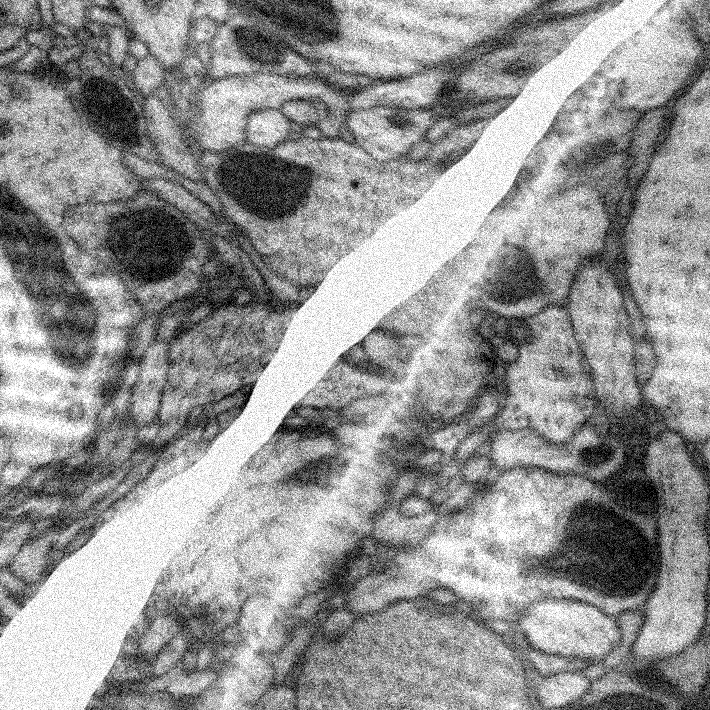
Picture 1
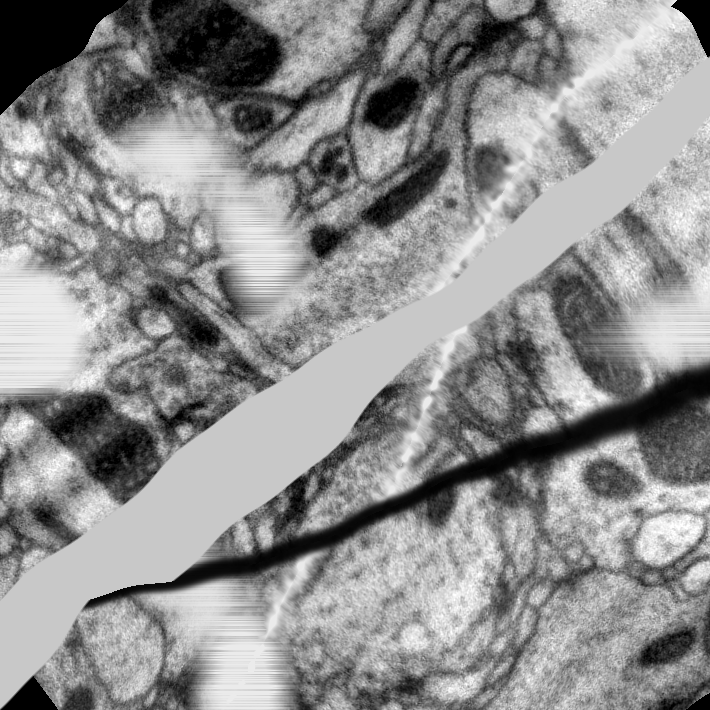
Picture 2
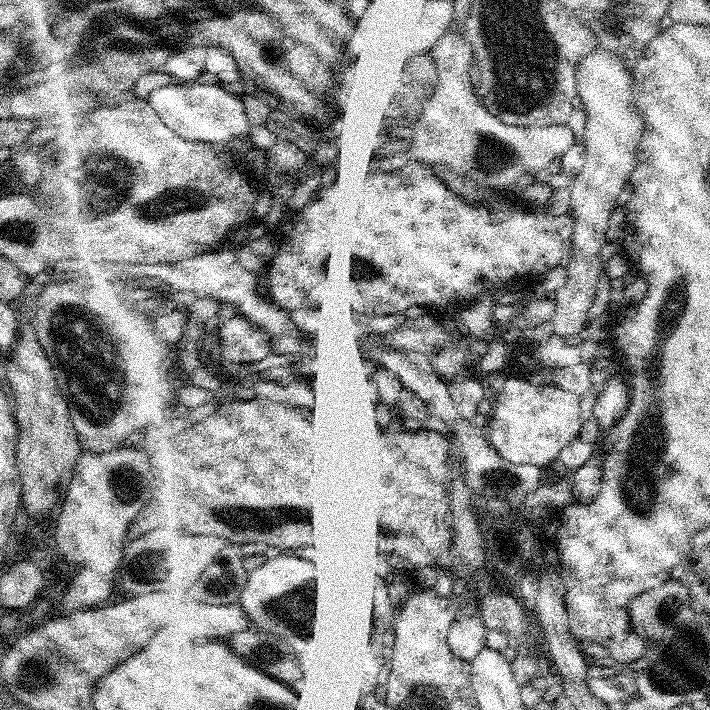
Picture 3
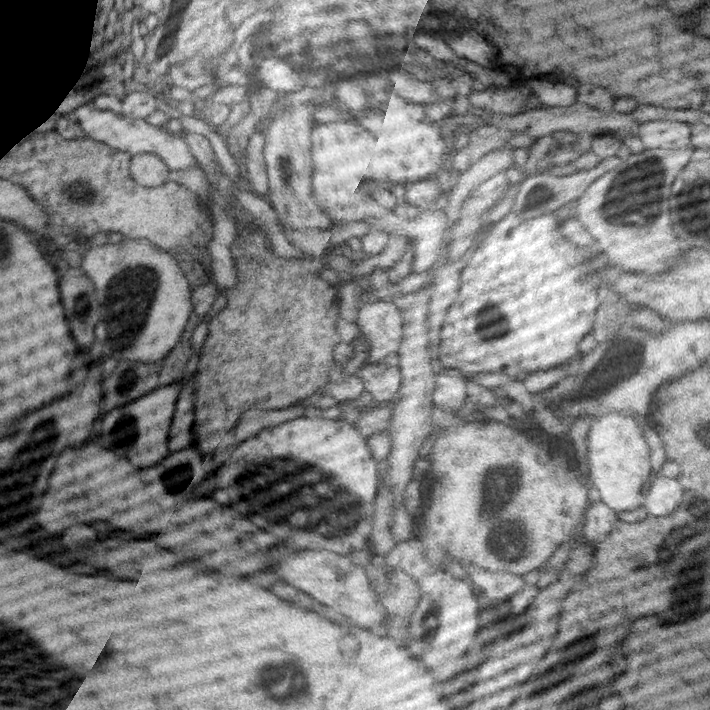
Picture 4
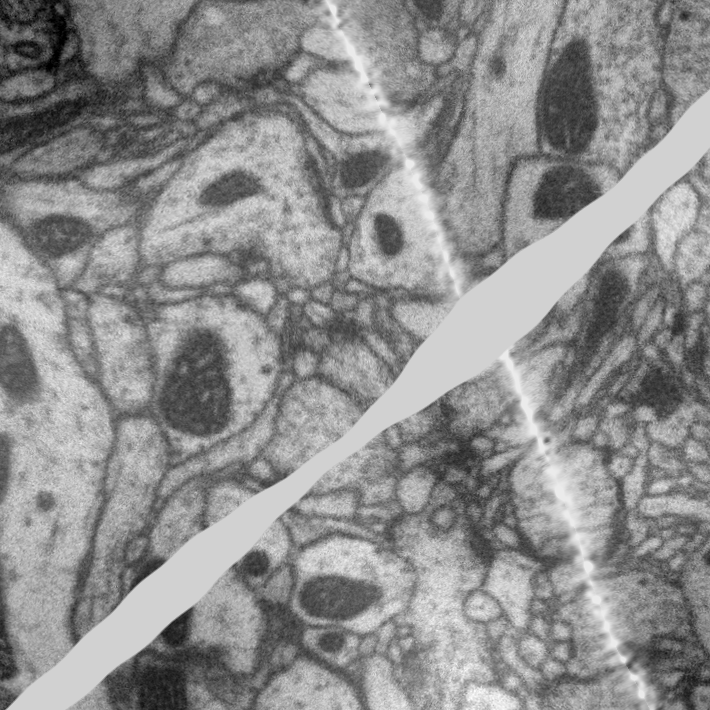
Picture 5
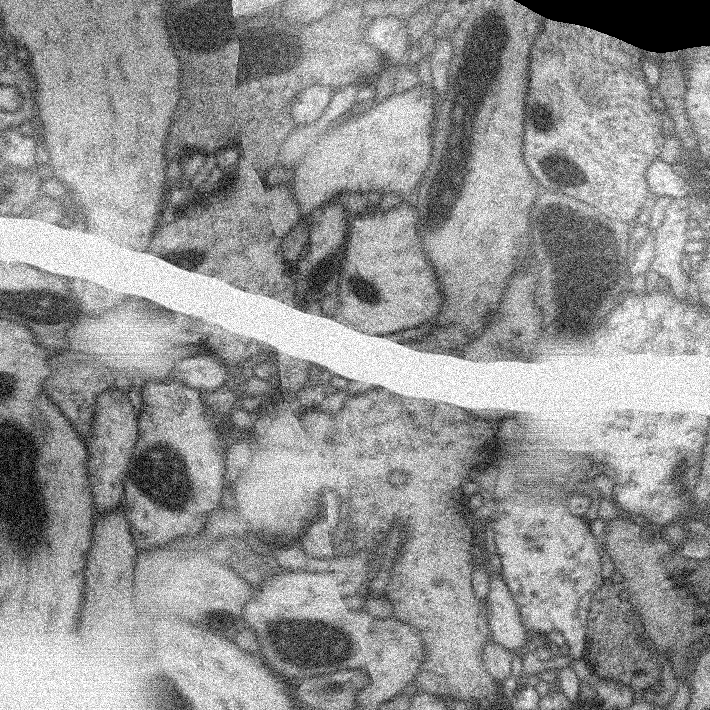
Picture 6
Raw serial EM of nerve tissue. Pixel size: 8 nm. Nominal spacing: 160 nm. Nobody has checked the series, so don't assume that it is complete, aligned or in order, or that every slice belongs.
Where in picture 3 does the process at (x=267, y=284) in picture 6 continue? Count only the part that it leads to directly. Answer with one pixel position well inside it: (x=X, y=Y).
(x=126, y=194)

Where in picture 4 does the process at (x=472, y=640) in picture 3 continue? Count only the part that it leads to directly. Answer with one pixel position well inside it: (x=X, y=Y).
(x=147, y=171)

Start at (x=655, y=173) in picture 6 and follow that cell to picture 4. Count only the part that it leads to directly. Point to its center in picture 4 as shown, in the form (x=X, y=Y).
(x=669, y=135)

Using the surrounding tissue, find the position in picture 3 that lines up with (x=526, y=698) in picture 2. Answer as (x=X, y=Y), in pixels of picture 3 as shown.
(x=442, y=84)

